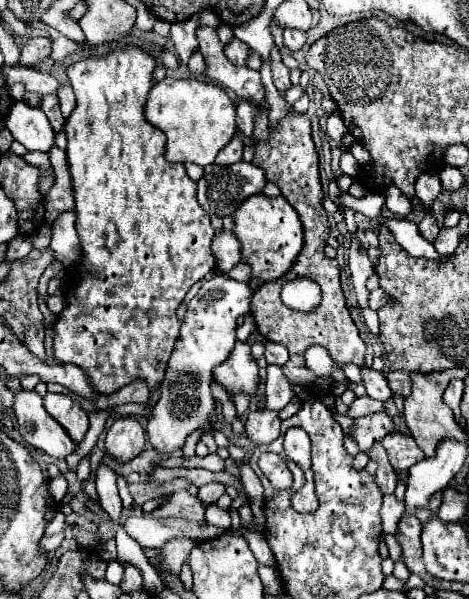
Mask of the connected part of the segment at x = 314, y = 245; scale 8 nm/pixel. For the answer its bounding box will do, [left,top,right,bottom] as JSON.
[251,114,365,398]

